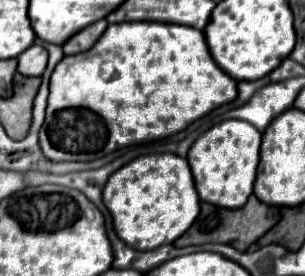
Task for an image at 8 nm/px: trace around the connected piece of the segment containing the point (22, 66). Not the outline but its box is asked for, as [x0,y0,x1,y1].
[17,43,47,77]

